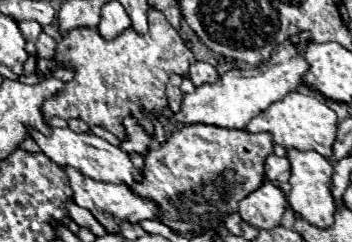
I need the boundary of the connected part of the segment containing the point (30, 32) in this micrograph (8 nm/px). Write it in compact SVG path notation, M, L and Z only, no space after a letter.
M19 21L18 22L22 34L26 38L25 50L29 55L37 56L37 50L35 47L35 42L42 32L42 27L40 24L34 21Z

